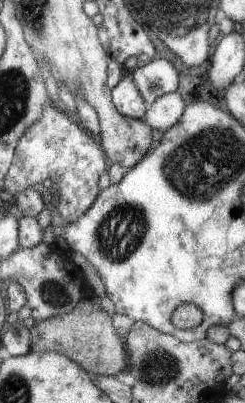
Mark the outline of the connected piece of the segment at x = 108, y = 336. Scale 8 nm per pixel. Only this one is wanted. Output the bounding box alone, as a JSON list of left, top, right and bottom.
[30,294,126,376]

